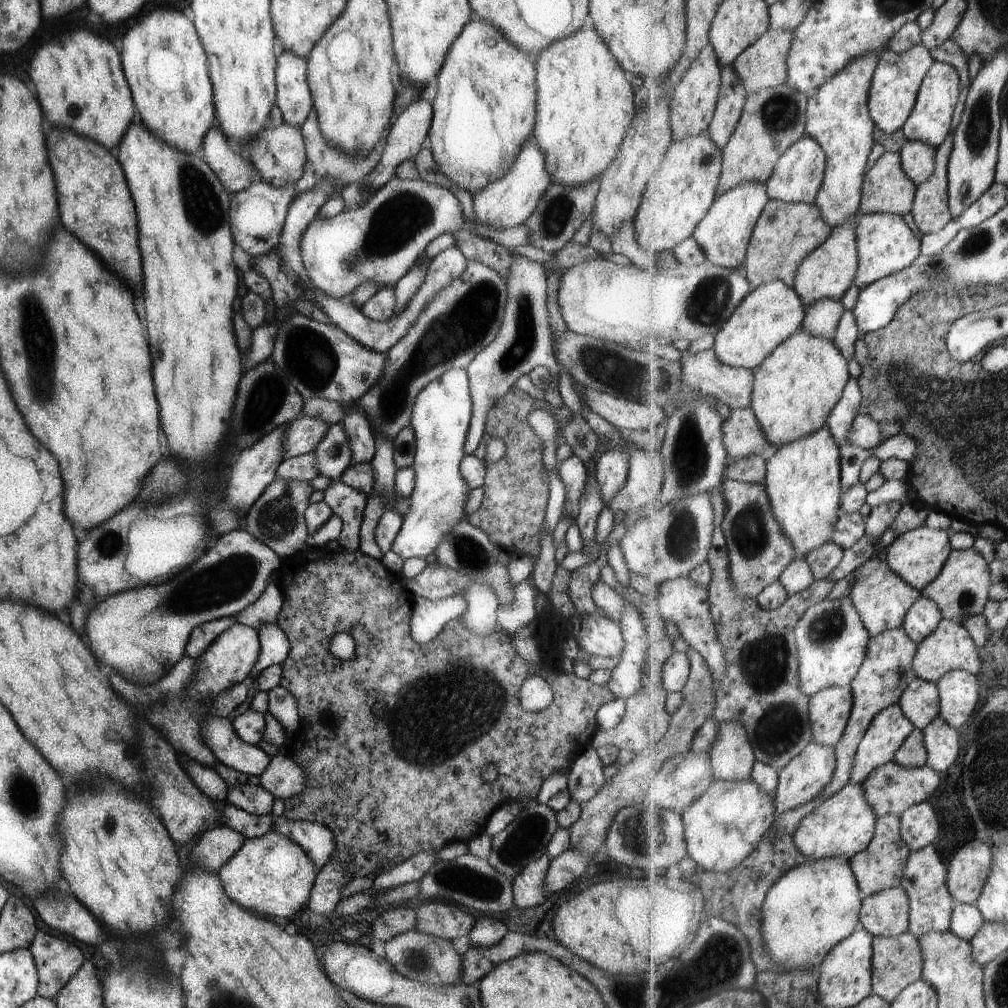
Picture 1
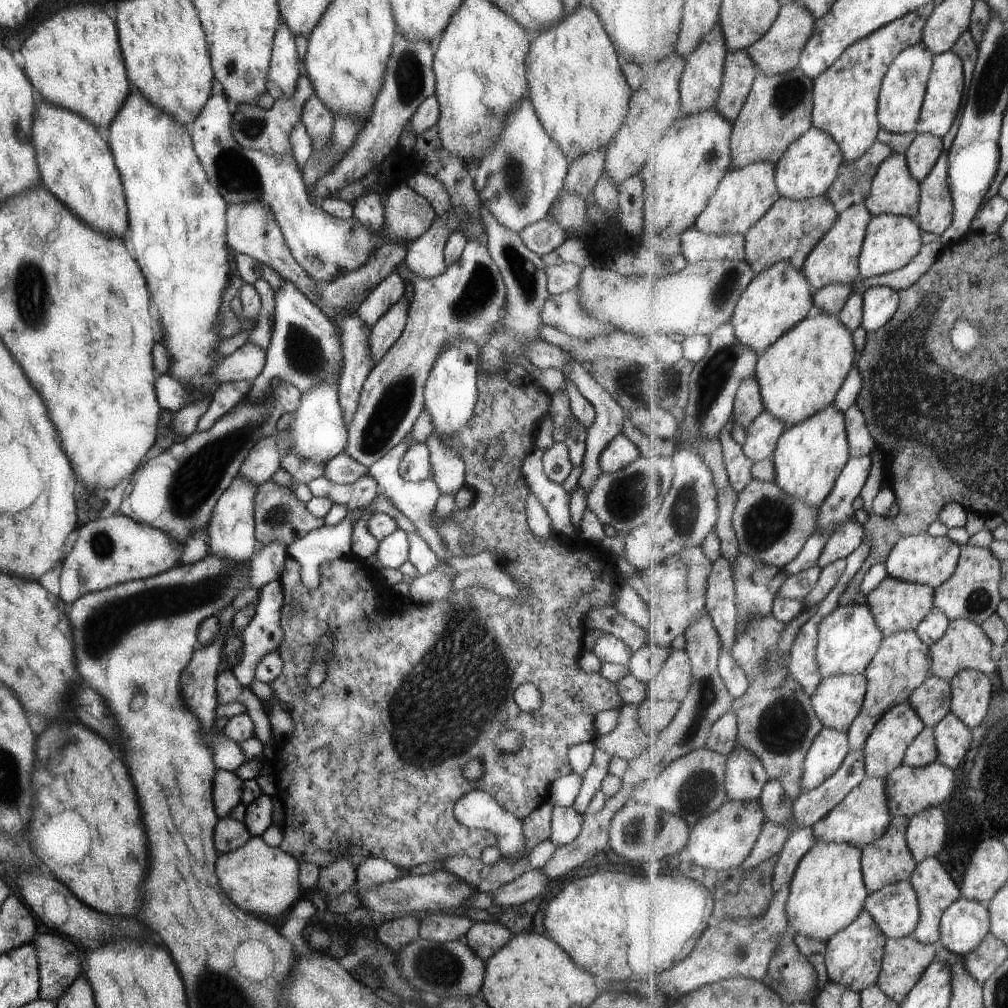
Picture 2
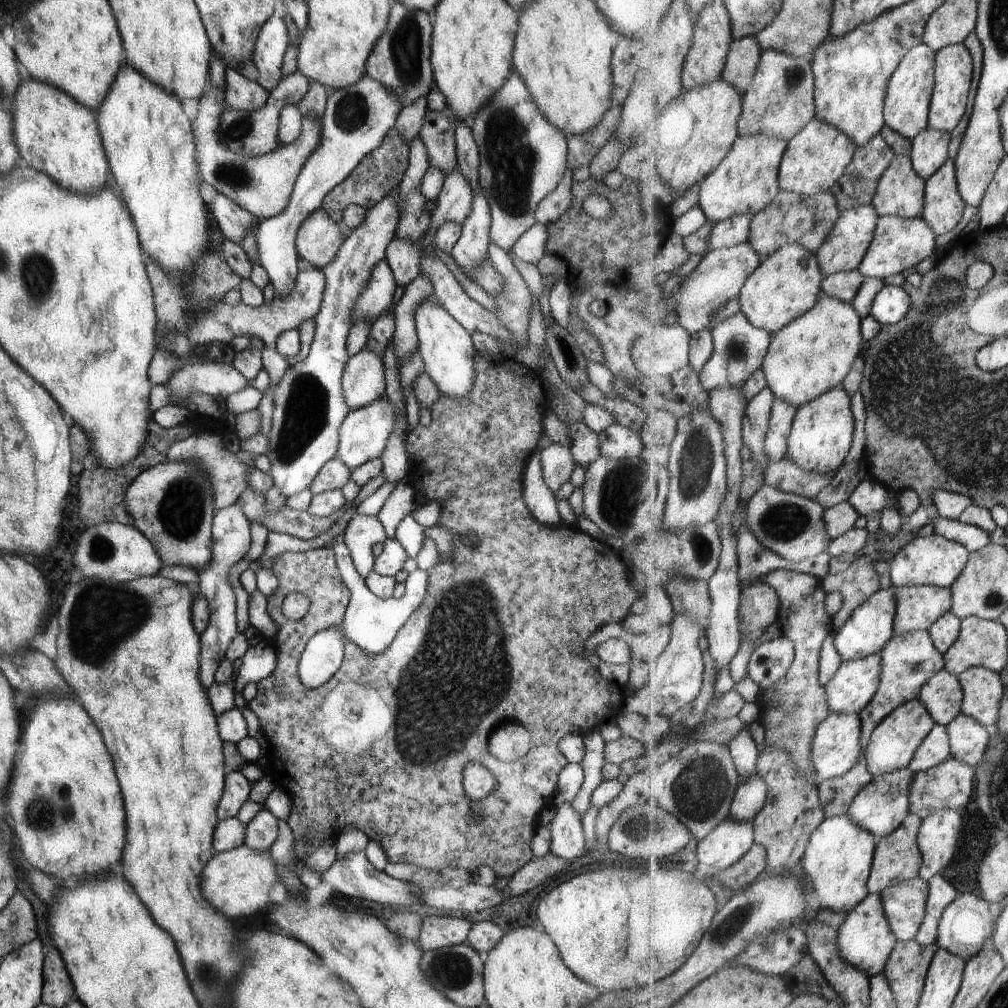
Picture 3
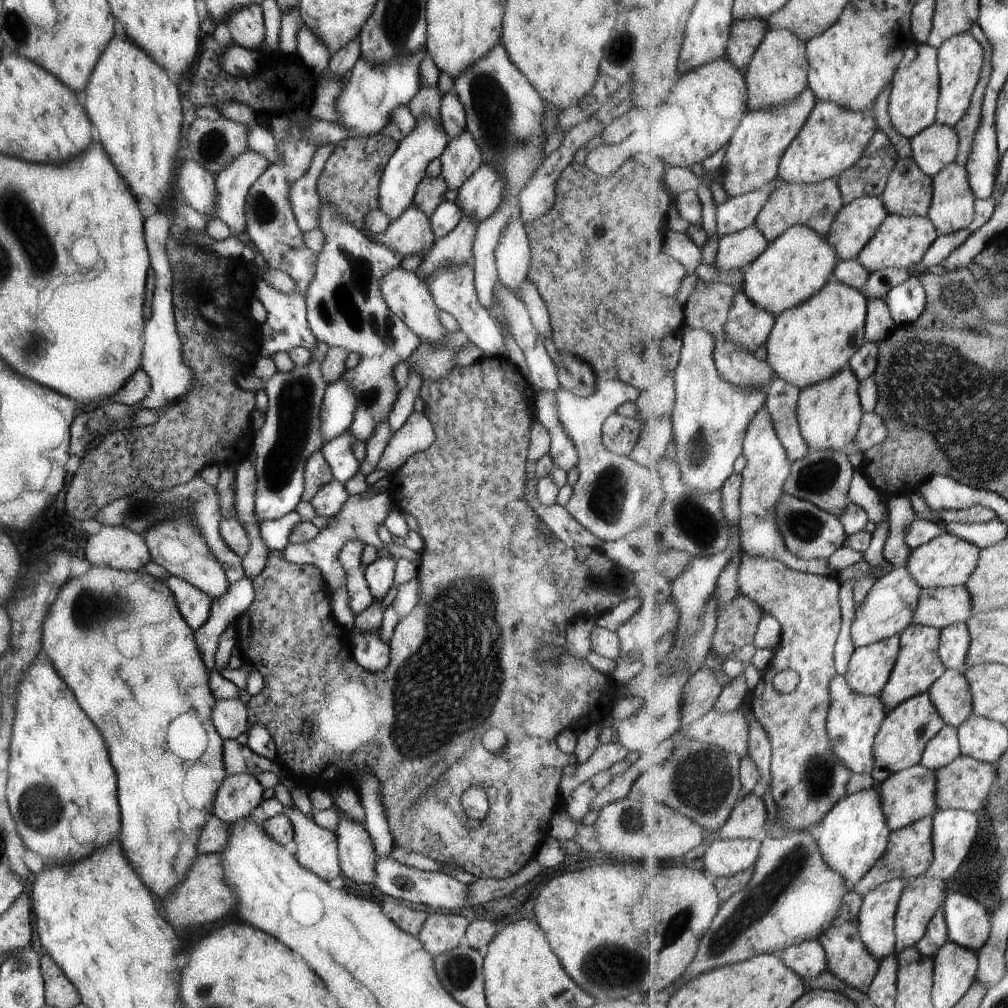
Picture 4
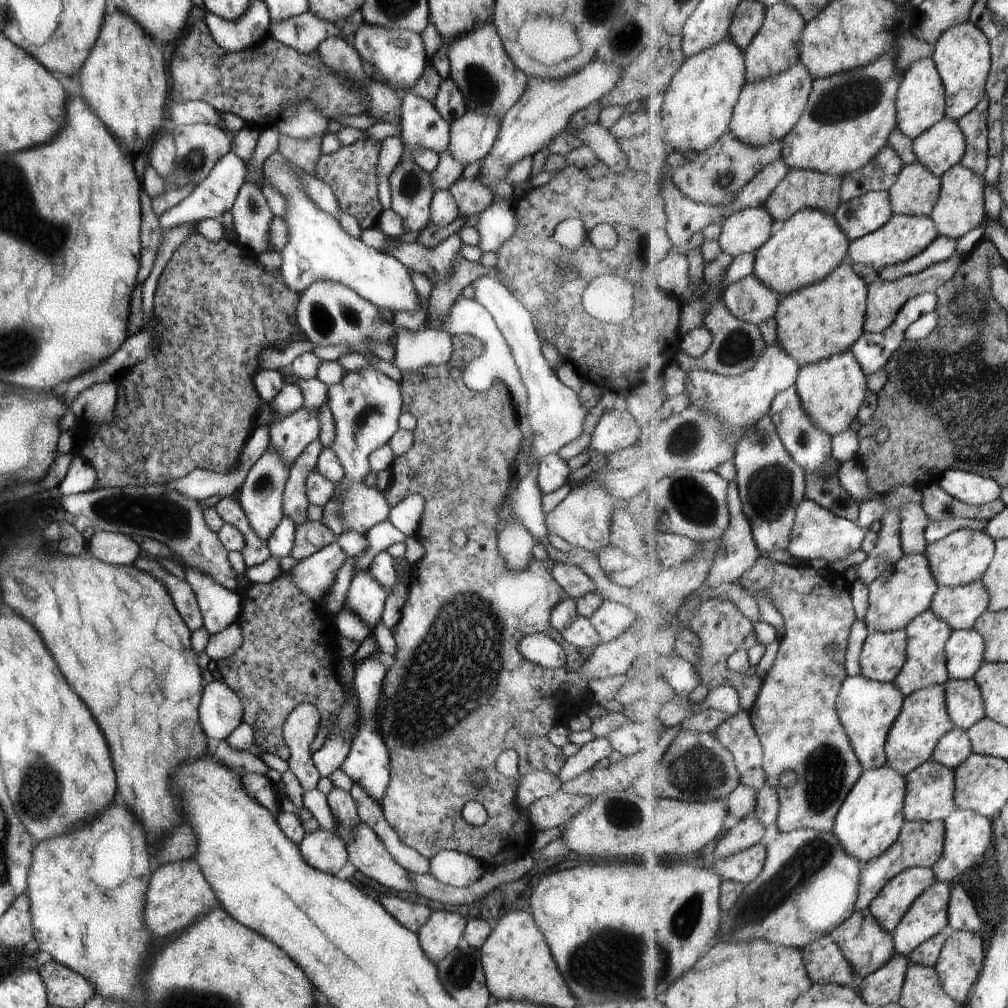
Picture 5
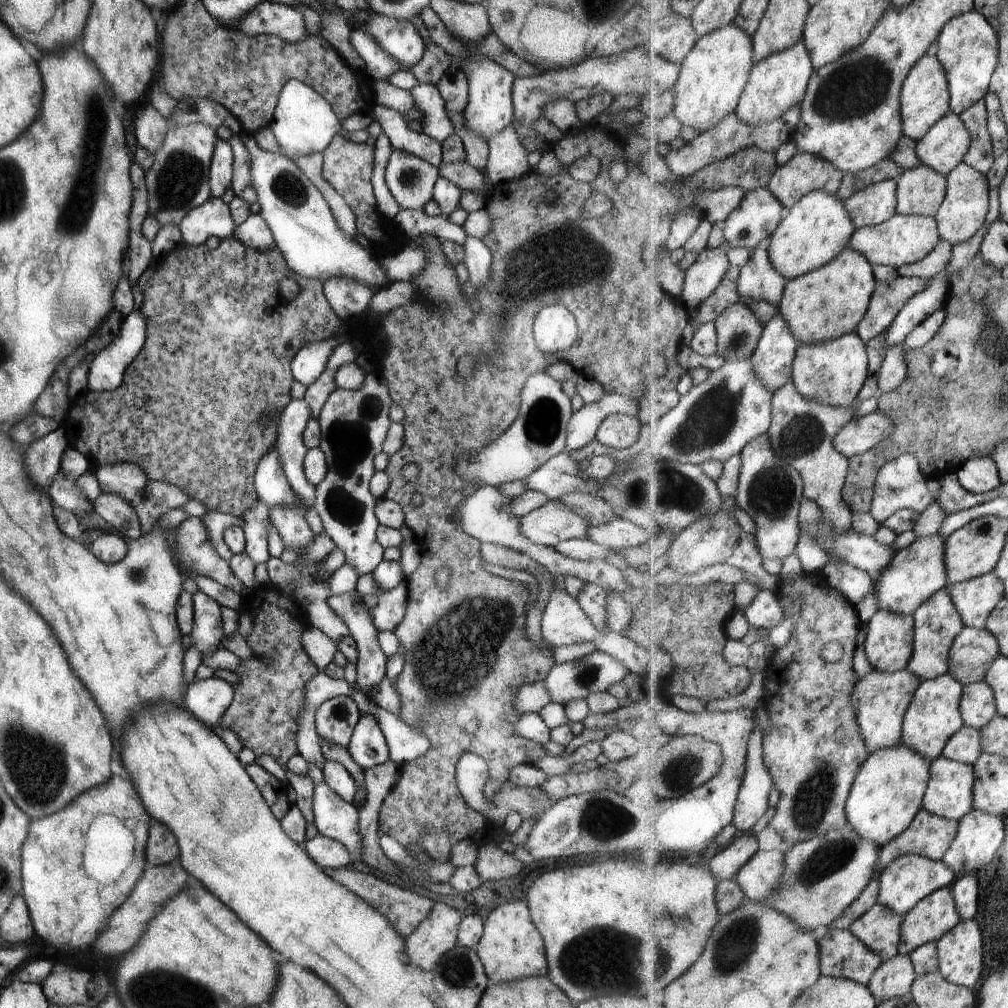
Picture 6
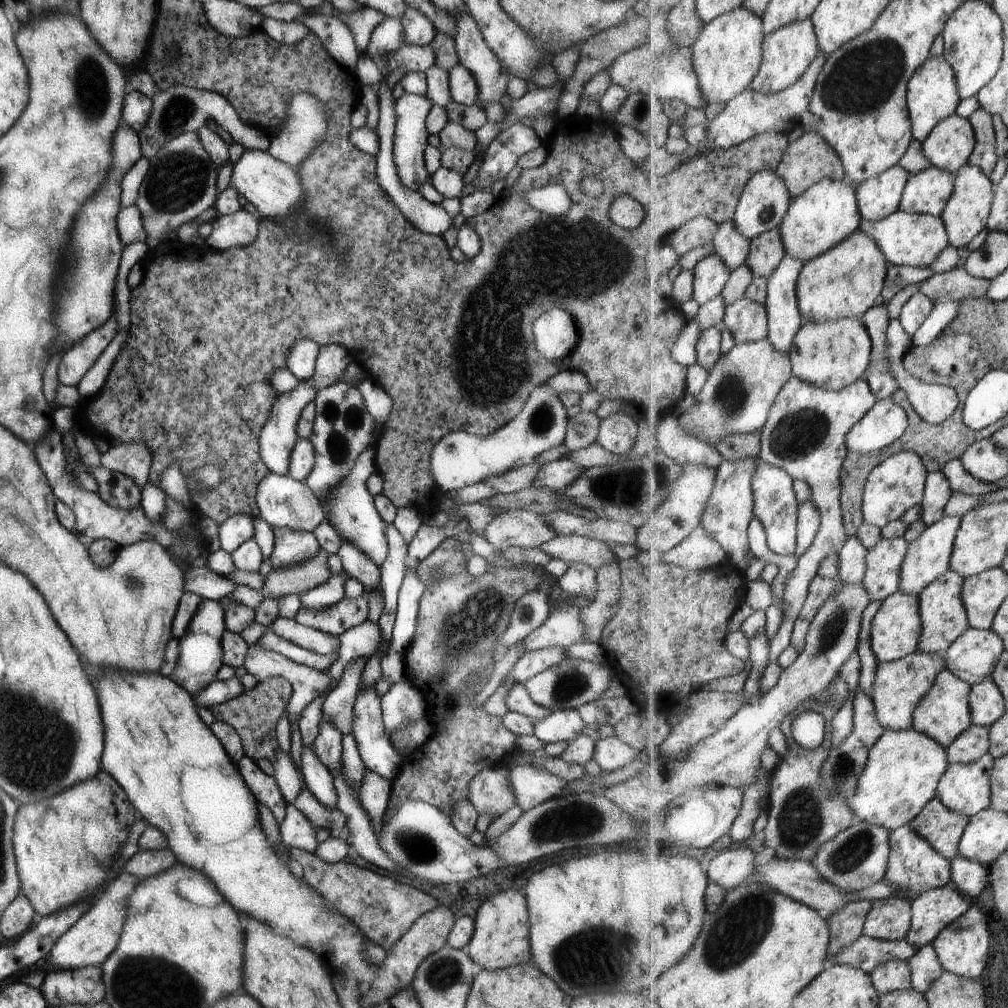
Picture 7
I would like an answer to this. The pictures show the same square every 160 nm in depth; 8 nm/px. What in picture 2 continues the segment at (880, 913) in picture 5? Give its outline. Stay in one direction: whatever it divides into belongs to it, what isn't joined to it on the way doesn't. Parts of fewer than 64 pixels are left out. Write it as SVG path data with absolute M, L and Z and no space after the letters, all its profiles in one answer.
M864 910L850 927L832 936L826 944L826 965L831 982L850 987L859 994L877 985L888 940L872 914Z

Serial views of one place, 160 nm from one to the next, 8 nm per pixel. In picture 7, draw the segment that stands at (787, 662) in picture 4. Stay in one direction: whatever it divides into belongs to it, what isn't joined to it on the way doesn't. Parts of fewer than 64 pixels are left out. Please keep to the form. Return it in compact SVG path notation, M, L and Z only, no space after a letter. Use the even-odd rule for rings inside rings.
M837 677L832 682L830 697L825 702L817 702L814 697L811 697L797 708L797 713L789 715L782 722L780 730L786 738L787 750L784 755L779 756L772 771L769 807L767 808L768 825L764 830L765 845L767 848L772 848L775 856L779 858L809 861L824 842L835 839L840 832L853 826L856 821L846 796L828 789L821 778L822 766L832 751L831 730L833 730L833 726L831 724L833 722L831 722L831 718L841 710L841 706L847 702L847 698L849 698L849 686L847 686L847 682ZM805 711L821 713L826 720L825 740L819 748L803 748L795 740L792 731L793 721L797 715Z

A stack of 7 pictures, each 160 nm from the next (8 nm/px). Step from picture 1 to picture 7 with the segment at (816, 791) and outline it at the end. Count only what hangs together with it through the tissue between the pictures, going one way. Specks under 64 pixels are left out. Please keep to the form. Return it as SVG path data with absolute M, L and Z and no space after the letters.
M921 650L907 656L907 658L879 663L873 685L872 701L877 720L882 724L882 727L892 731L911 729L915 708L936 682L937 675L946 668L945 658L939 658L929 652L921 652Z

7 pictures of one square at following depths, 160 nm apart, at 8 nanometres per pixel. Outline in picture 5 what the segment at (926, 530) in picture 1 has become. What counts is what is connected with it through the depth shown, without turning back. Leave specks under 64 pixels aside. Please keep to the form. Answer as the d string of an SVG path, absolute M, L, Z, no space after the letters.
M961 529L939 542L928 544L923 553L928 556L928 563L937 584L940 587L955 588L982 580L996 553L995 543L996 541L983 531Z

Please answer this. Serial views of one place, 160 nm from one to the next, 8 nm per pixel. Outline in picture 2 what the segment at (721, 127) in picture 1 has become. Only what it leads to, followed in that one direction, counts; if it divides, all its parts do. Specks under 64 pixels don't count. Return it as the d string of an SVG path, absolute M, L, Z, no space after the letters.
M748 50L729 52L724 65L724 86L716 110L734 124L752 91L758 72Z

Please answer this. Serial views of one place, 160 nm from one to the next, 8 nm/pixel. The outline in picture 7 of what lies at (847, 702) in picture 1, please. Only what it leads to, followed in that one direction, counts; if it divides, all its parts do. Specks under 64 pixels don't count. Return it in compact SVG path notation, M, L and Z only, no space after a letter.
M901 590L883 600L879 612L875 615L871 629L871 644L879 662L893 662L907 658L920 650L924 635L924 624L920 612L919 596L905 594Z

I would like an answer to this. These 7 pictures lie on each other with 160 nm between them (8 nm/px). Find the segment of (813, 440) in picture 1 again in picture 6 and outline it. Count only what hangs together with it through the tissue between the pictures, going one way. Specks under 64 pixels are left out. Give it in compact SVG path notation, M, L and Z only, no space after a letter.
M857 331L827 343L801 343L792 368L793 382L797 390L800 390L805 398L825 406L851 407L856 403L856 398L867 380L869 358L865 346L866 342Z

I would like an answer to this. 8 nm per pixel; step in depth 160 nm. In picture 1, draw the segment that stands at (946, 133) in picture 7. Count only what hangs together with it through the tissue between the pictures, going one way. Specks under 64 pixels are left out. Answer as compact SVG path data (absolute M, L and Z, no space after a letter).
M909 141L900 153L904 171L917 186L927 182L935 174L938 148L921 141Z

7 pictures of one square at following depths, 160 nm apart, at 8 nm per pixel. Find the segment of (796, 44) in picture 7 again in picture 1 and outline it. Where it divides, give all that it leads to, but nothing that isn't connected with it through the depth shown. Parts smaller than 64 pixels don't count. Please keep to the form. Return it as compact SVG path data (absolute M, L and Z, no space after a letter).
M757 182L742 184L724 195L716 196L709 214L697 225L693 233L711 264L730 271L737 271L745 266L753 231L770 200L766 184Z

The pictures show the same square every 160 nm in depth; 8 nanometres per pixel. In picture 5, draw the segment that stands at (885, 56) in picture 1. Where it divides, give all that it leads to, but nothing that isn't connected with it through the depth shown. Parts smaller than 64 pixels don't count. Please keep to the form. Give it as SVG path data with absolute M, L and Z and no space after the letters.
M932 57L919 59L909 66L909 69L903 74L898 94L896 127L913 140L946 117L946 88Z

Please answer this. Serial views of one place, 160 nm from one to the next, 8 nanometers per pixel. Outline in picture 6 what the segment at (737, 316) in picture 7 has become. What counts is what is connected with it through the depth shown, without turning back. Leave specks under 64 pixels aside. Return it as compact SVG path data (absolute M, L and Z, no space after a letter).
M732 304L714 323L718 332L717 355L721 355L725 362L752 358L764 326L747 305Z

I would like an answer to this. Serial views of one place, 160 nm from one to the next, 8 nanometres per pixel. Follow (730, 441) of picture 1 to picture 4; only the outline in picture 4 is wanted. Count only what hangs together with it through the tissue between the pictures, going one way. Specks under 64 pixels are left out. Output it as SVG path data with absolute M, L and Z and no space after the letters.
M775 377L767 391L767 410L771 413L773 425L781 444L787 450L793 463L809 456L811 448L805 436L801 434L798 418L800 389L787 380Z

